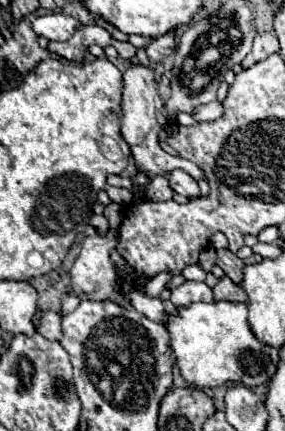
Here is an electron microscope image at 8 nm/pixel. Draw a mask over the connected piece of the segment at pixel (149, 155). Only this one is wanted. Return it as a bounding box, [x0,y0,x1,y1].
[121,63,203,189]

